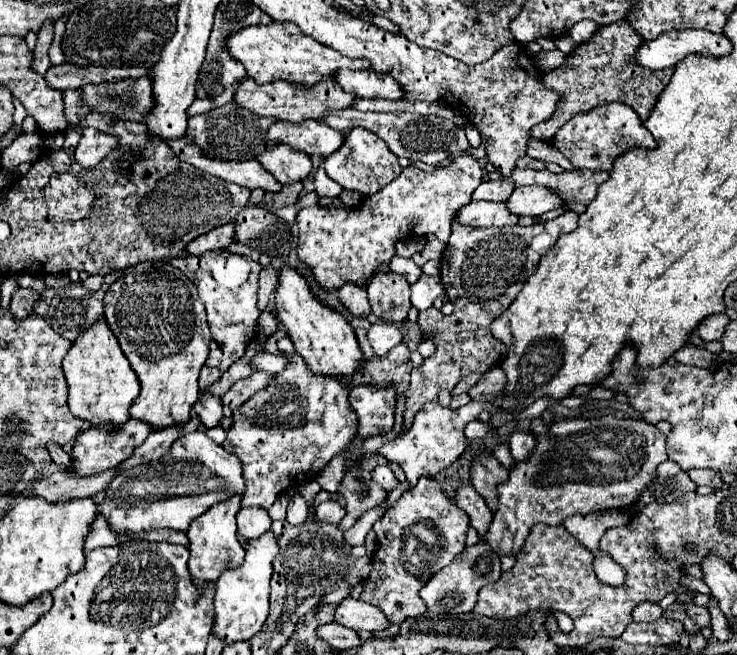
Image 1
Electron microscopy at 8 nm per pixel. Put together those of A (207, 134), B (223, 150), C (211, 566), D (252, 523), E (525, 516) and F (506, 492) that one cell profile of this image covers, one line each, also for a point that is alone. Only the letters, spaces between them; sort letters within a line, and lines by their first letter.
A B
C
D
E F

